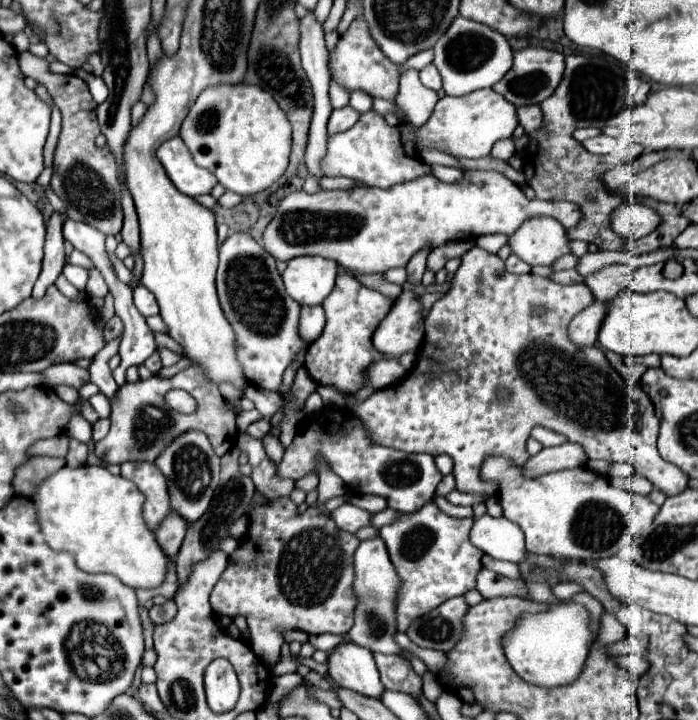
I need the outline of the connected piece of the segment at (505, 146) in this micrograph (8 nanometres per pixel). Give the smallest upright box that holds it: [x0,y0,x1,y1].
[490,139,514,161]

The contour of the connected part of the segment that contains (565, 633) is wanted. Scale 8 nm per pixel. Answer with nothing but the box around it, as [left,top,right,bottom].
[504,601,592,687]

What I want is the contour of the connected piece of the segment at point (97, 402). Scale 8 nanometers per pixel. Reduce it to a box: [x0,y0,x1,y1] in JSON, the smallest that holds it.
[90,393,110,417]

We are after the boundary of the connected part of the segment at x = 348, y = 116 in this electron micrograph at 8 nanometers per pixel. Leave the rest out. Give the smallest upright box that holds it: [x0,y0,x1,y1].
[328,105,360,135]

